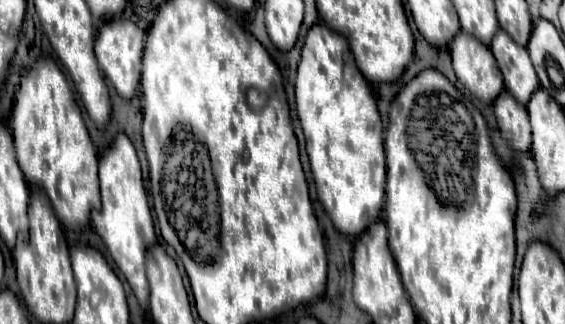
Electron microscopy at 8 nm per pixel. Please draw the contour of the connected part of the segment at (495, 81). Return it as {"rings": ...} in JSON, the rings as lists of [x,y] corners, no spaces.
{"rings":[[[459,32],[449,52],[457,80],[481,102],[495,102],[503,90],[503,76],[499,76],[499,66],[491,50],[483,48],[483,44],[475,44],[475,40],[467,40],[467,36]]]}

